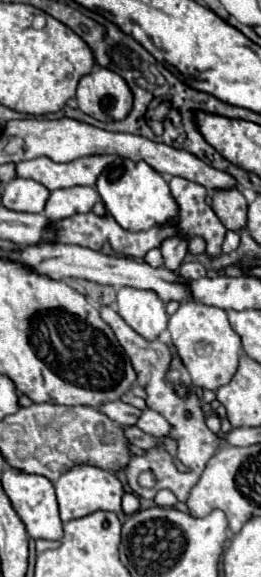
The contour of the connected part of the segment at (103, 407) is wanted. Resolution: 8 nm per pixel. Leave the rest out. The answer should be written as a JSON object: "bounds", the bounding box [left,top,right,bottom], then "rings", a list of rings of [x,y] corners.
{"bounds":[99,401,141,425],"rings":[[[109,401],[109,403],[101,403],[99,411],[105,413],[111,421],[115,421],[117,425],[135,425],[137,417],[141,415],[141,411],[133,405],[127,405],[123,401]]]}

